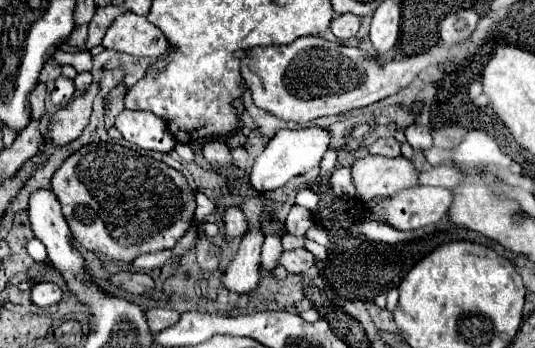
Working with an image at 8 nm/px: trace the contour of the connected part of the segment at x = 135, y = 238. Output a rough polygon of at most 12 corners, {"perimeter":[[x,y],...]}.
{"perimeter":[[88,144],[52,176],[74,238],[114,262],[194,216],[180,172]]}

